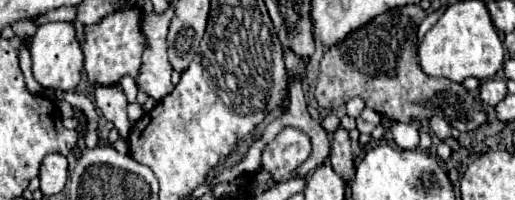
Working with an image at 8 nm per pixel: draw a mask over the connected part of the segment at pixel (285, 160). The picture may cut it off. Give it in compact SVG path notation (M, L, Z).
M282 128L280 134L262 152L262 170L270 172L276 180L290 180L296 170L312 152L310 138L296 128Z

